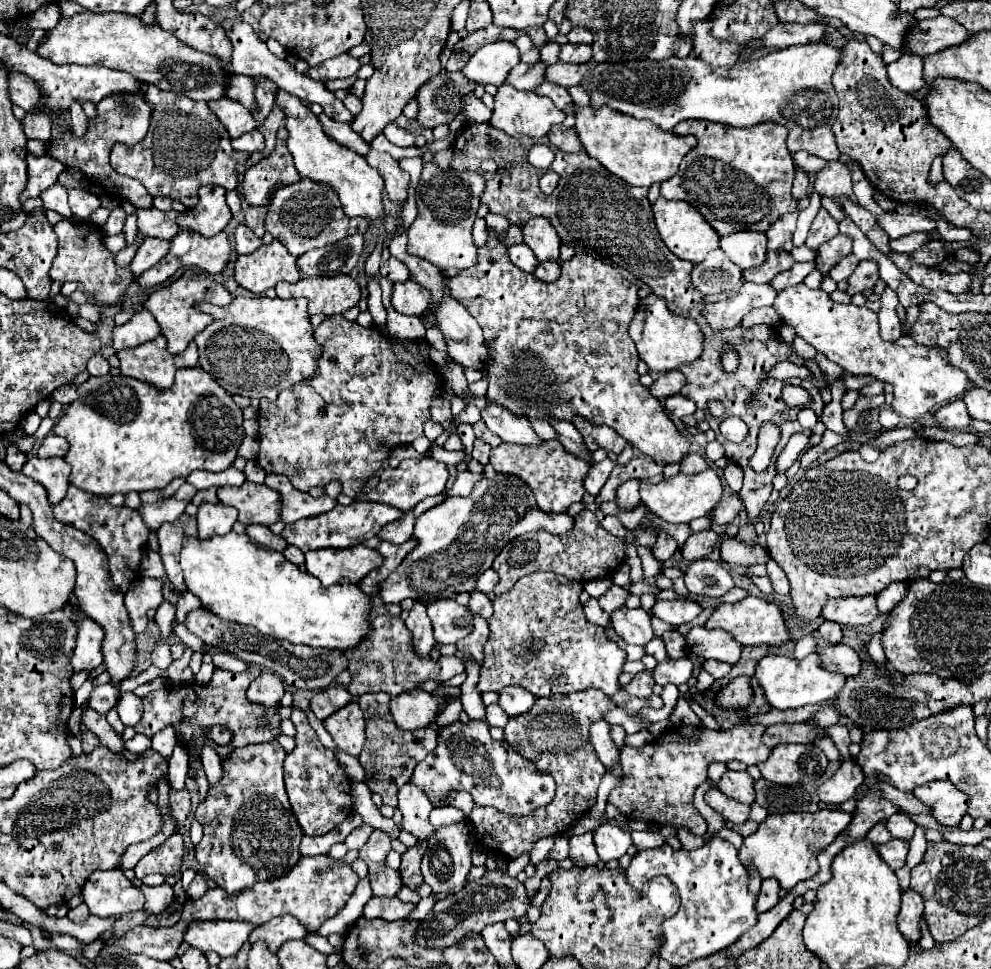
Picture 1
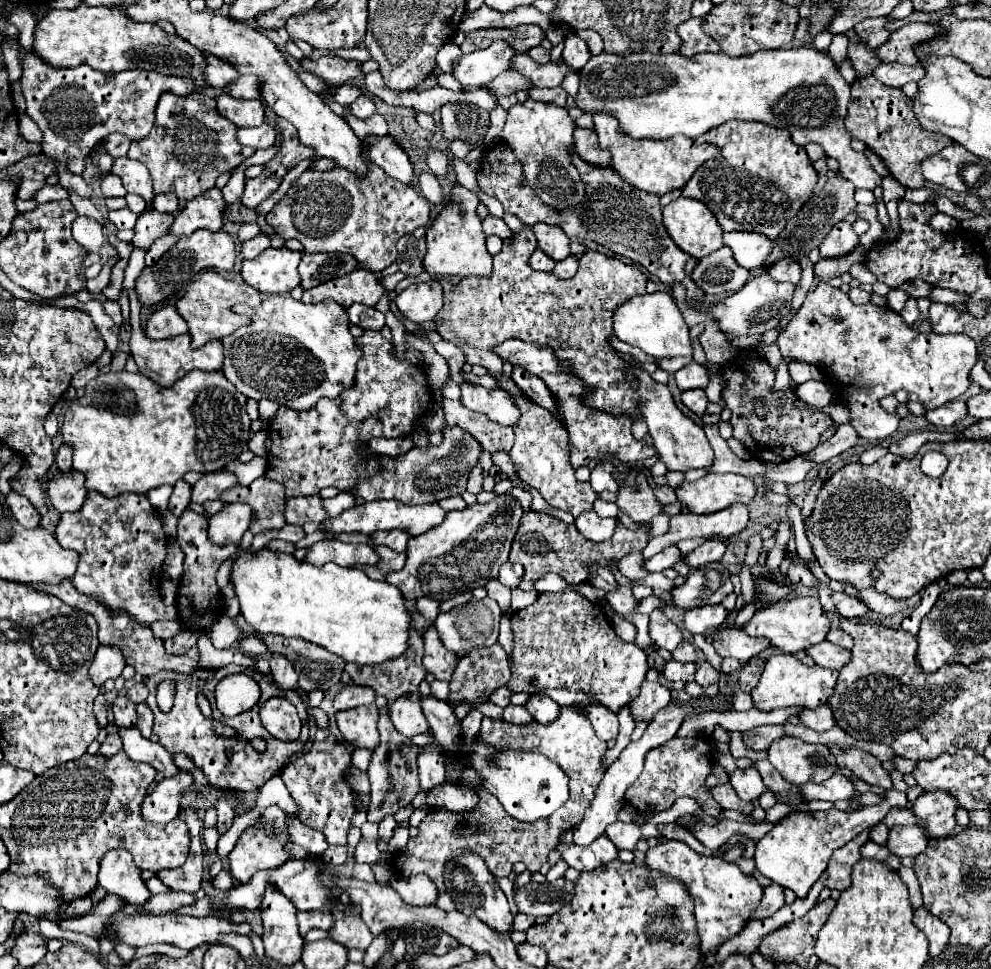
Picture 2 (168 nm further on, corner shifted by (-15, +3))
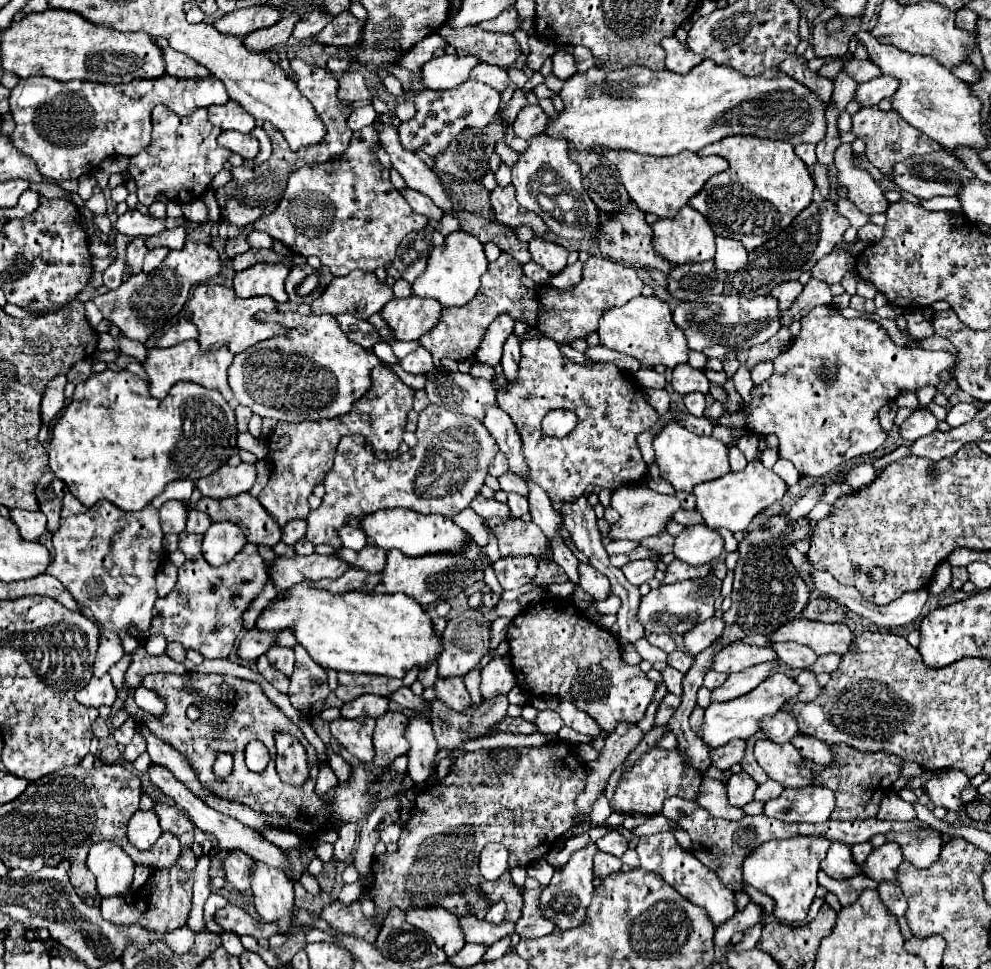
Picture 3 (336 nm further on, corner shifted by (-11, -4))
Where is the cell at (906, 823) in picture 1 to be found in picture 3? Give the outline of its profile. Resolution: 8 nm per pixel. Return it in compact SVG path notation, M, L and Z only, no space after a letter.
M885 842L883 846L875 848L869 854L869 858L863 862L863 870L875 882L887 880L897 884L895 870L901 862L903 862L903 854L899 854L899 846L895 846L895 842Z

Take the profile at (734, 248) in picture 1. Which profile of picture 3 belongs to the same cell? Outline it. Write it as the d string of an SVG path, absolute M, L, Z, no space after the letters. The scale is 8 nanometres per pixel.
M715 238L717 242L717 254L715 254L715 266L717 270L725 270L729 274L735 274L737 270L741 270L747 262L747 248L743 244L739 244L733 238Z

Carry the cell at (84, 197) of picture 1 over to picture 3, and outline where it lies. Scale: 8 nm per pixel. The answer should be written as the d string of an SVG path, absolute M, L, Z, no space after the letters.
M161 76L155 80L135 80L129 84L97 84L97 82L55 82L53 78L23 78L19 84L11 90L9 104L11 114L15 118L15 130L11 134L11 142L17 150L23 154L35 158L39 172L47 180L67 180L67 178L79 178L81 174L93 172L103 158L107 156L135 156L143 152L151 142L151 110L157 104L169 106L179 116L189 116L197 108L209 108L211 104L223 104L229 102L229 94L225 92L225 86L217 78L175 78L175 76Z

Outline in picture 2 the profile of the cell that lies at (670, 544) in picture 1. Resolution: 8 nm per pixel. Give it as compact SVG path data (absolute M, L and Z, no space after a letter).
M671 545L671 547L667 547L667 549L659 551L657 555L653 555L653 557L649 557L649 559L645 559L645 561L643 561L643 569L645 569L647 573L663 571L663 569L667 569L667 567L673 567L673 563L677 563L677 561L679 561L679 557L681 557L679 549L677 549L675 545Z

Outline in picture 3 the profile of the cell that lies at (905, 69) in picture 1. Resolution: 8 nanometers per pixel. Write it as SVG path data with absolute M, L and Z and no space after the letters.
M879 76L879 78L873 78L869 82L859 84L857 92L855 92L855 100L861 106L879 104L883 98L891 98L891 94L895 94L895 88L899 88L899 80L897 78Z

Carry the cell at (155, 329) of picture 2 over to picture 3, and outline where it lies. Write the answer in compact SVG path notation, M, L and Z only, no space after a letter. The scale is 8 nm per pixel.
M181 318L175 326L171 326L171 328L157 340L157 346L159 346L159 348L169 348L169 346L175 346L175 344L185 342L185 340L191 340L191 338L197 338L197 328L195 328L189 320Z

